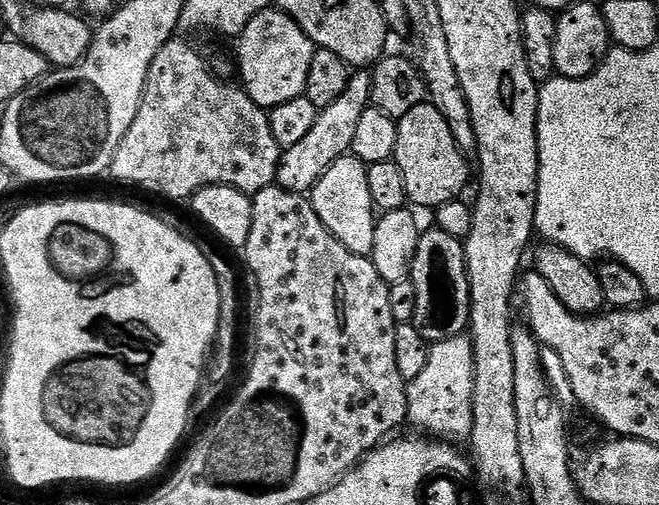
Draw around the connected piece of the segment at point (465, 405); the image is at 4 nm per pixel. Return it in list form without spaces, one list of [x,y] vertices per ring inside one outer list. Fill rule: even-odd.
[[[467,335],[446,338],[431,345],[426,367],[418,378],[407,381],[408,420],[413,429],[423,430],[448,442],[467,441],[472,434],[474,398],[474,350]]]

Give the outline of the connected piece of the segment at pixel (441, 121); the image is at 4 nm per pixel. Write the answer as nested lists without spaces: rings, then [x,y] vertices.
[[[430,102],[414,106],[410,114],[398,121],[398,142],[396,143],[395,162],[402,170],[402,179],[406,182],[406,194],[409,201],[420,208],[435,210],[446,202],[457,199],[460,191],[468,184],[468,164],[466,153],[454,142],[446,118]]]

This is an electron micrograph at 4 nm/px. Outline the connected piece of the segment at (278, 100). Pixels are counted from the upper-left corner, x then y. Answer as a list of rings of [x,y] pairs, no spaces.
[[[269,6],[250,21],[246,30],[240,33],[238,43],[238,76],[240,72],[244,79],[242,87],[257,106],[271,110],[282,106],[282,102],[290,102],[304,95],[314,45],[312,39],[302,30],[302,26],[294,22],[294,18],[290,18],[275,6]]]

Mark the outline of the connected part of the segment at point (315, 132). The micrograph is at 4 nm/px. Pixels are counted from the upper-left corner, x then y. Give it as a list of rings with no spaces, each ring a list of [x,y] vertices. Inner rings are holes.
[[[356,70],[349,75],[346,90],[342,90],[341,96],[330,102],[330,106],[319,109],[316,113],[316,121],[314,126],[305,134],[302,139],[295,145],[283,149],[280,153],[280,165],[278,166],[278,174],[276,175],[275,187],[282,190],[290,190],[291,192],[299,192],[301,194],[311,193],[312,187],[322,178],[322,174],[326,174],[326,170],[330,170],[330,166],[334,166],[334,162],[338,162],[338,158],[349,155],[354,142],[354,133],[358,127],[358,121],[362,118],[362,114],[369,108],[372,102],[372,74],[368,70]]]

